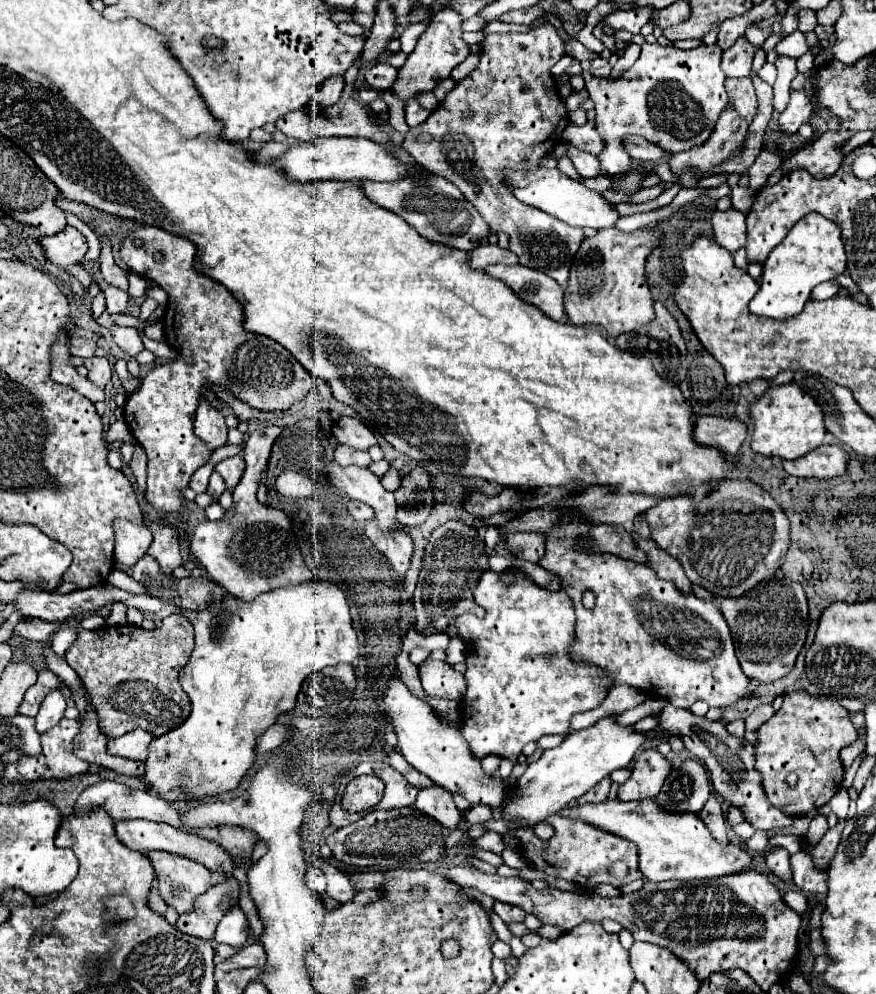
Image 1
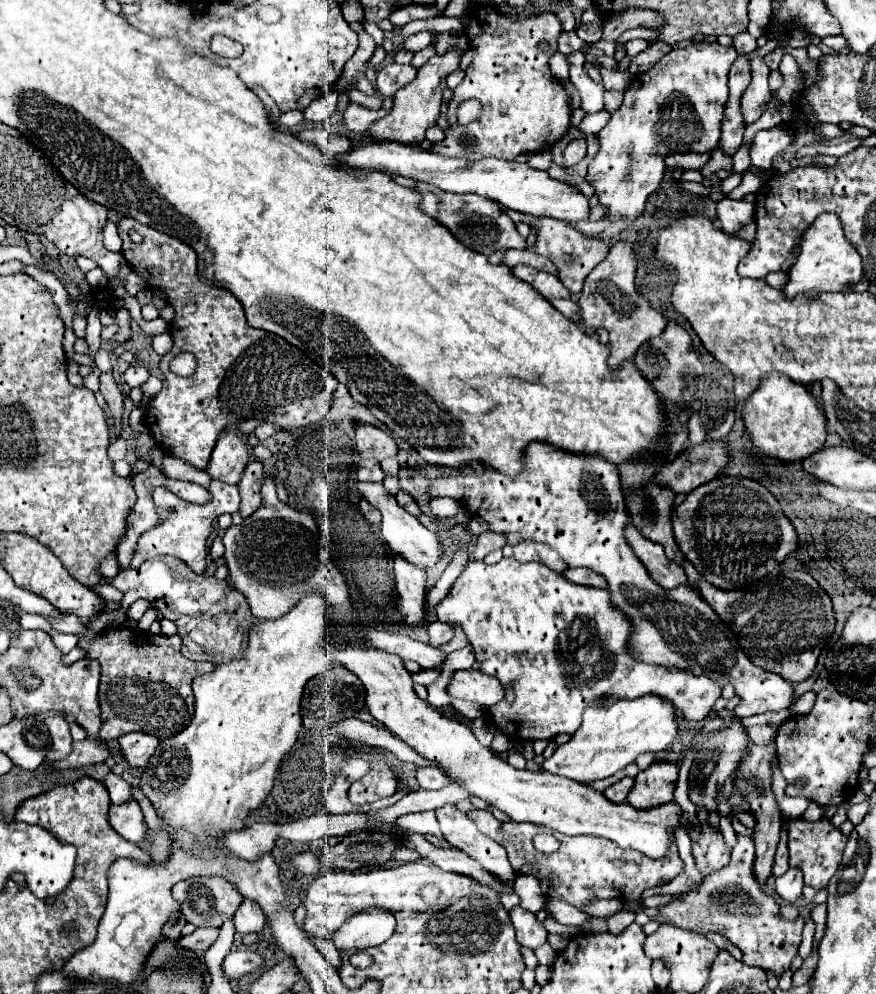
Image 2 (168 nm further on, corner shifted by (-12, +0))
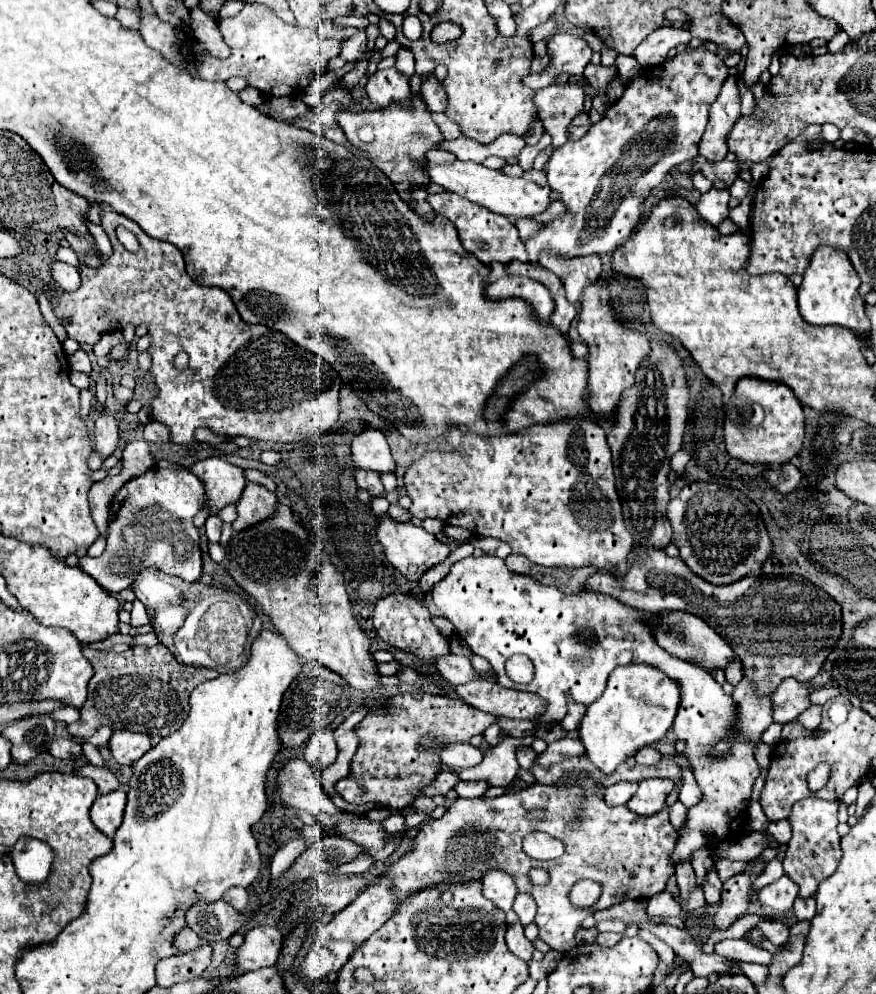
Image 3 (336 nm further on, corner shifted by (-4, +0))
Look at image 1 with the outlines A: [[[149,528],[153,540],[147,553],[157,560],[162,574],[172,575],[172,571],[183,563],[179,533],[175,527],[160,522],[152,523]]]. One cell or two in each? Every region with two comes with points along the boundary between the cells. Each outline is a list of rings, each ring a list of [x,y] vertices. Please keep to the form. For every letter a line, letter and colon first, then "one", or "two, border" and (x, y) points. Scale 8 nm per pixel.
A: one

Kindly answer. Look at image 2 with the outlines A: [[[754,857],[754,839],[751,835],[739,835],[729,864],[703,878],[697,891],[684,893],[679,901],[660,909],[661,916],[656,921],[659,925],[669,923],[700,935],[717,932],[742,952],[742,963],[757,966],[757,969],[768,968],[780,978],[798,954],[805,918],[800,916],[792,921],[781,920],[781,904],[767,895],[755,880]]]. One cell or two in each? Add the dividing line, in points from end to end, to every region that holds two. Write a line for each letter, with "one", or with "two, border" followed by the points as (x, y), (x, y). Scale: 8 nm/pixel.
A: one

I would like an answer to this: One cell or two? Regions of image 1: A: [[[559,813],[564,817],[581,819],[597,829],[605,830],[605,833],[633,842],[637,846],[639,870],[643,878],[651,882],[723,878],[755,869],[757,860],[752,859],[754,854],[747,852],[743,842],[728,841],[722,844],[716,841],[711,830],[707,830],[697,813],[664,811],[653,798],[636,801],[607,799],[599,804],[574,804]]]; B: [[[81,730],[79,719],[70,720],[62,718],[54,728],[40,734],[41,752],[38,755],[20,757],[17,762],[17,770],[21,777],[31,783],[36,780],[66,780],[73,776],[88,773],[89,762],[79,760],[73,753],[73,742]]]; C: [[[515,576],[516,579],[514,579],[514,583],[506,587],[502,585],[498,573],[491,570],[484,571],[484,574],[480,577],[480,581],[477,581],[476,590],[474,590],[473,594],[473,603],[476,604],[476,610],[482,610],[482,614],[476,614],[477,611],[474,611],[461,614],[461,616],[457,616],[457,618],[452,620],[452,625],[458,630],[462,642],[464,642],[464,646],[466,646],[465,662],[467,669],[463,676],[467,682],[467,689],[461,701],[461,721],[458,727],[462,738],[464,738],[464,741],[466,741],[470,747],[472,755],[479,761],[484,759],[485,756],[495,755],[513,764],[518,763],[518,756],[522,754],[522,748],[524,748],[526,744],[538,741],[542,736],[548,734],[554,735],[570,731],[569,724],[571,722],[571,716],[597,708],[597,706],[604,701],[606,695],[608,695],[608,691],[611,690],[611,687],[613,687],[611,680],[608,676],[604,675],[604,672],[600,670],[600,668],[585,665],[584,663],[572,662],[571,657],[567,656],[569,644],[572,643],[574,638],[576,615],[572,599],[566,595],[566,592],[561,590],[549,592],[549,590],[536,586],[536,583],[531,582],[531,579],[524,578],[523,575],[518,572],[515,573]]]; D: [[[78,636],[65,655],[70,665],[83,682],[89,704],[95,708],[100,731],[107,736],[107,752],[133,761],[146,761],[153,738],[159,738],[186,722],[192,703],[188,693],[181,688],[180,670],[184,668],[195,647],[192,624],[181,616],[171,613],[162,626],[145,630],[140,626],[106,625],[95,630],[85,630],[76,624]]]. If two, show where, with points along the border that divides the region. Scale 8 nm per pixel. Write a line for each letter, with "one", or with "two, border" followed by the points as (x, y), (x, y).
A: one
B: one
C: one
D: two, border (153, 737), (144, 729), (135, 727), (122, 735), (109, 739)

